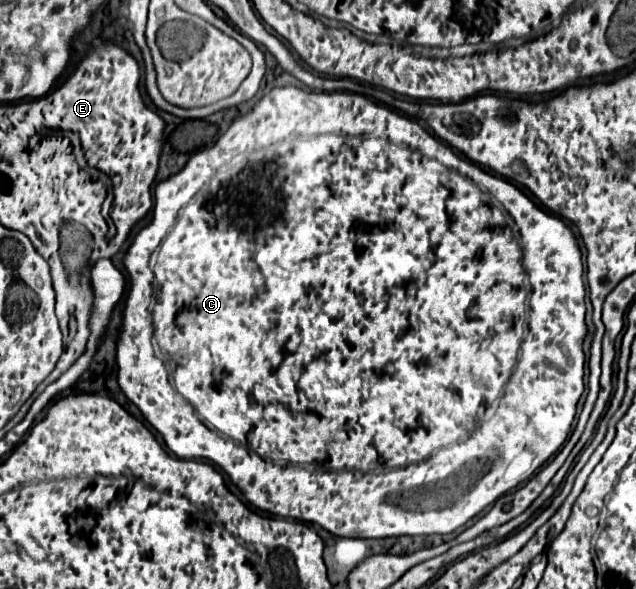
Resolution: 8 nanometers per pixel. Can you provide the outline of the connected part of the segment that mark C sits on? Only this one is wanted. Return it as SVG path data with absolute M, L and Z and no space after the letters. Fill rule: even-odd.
M274 87L274 89L272 89L272 91L270 91L270 93L266 93L266 95L264 95L264 97L262 97L262 99L260 99L260 103L258 103L258 105L256 105L256 107L254 107L254 109L252 109L252 111L250 111L250 113L248 113L248 115L242 115L242 117L238 117L238 119L236 119L236 121L234 121L234 123L232 123L232 125L230 125L230 127L228 127L228 131L226 131L226 133L222 133L222 135L220 135L220 137L218 137L218 141L216 141L216 143L214 143L214 145L212 145L212 147L206 147L206 149L202 149L202 151L198 151L198 153L194 153L194 155L192 155L192 157L190 157L190 161L188 161L188 163L186 163L186 167L184 167L184 169L182 169L182 171L180 171L180 173L176 173L176 175L172 175L172 177L170 177L170 179L166 179L166 181L162 181L162 183L158 183L158 185L156 185L156 203L154 203L154 219L152 219L152 223L150 223L150 225L148 225L148 227L144 227L144 229L142 229L142 231L140 231L140 233L138 233L138 235L136 235L136 239L134 239L134 243L132 243L132 247L130 247L130 249L128 249L128 253L126 253L126 259L124 259L124 265L126 265L126 269L128 269L128 273L130 273L130 293L128 293L128 299L126 299L126 307L124 307L124 323L122 323L122 333L120 333L120 337L118 337L118 351L116 351L116 363L118 363L118 383L120 383L120 389L122 389L122 391L124 391L124 395L126 395L126 397L128 397L128 399L130 399L130 401L132 401L132 403L134 403L134 405L136 405L136 407L138 407L138 409L140 409L140 411L142 411L142 415L144 415L144 417L146 417L146 419L148 419L148 423L150 423L150 425L152 425L152 427L154 427L154 429L156 429L156 431L158 431L158 433L160 433L160 435L162 435L162 437L164 437L164 443L166 443L166 445L168 445L168 449L170 449L170 451L172 451L172 453L176 453L176 455L178 455L178 457L180 457L180 459L208 459L208 461L212 461L212 463L214 463L214 465L218 465L218 467L220 467L220 469L222 469L222 471L224 471L224 473L226 473L226 475L228 475L228 477L230 477L230 479L232 479L232 483L234 483L234 485L236 485L236 487L238 487L238 489L240 489L240 491L242 491L242 493L244 493L244 497L246 497L246 499L248 499L248 503L250 503L250 505L254 505L254 507L256 507L256 509L260 509L260 511L268 511L268 513L272 513L272 515L278 515L278 517L286 517L286 519L298 519L298 521L308 521L308 523L316 523L316 525L320 525L320 527L324 527L324 529L326 529L326 531L330 531L330 533L332 533L332 535L336 535L336 537L360 537L360 539L372 539L372 537L374 537L374 539L384 539L384 537L400 537L400 535L422 535L422 537L426 537L426 535L436 535L436 533L442 533L442 535L446 535L446 533L452 533L452 531L456 531L456 529L458 529L458 527L460 527L460 525L464 525L464 523L466 523L466 521L468 521L468 519L472 519L472 517L476 517L476 515L478 515L478 513L482 513L482 511L484 511L484 509L486 509L486 507L488 507L488 505L492 505L492 503L494 503L494 501L496 501L496 499L500 499L500 497L502 497L502 495L506 495L506 493L508 493L508 491L512 491L512 489L516 489L516 487L518 487L518 485L520 485L520 483L524 483L524 481L528 481L528 479L530 479L530 477L532 477L532 475L534 475L534 473L536 473L536 471L538 471L538 469L540 469L540 467L542 467L542 465L544 465L544 463L546 463L546 461L548 461L548 459L550 459L550 457L552 457L552 455L554 455L554 453L556 453L556 451L558 451L558 449L560 449L560 447L562 447L562 443L564 443L564 441L566 441L566 437L568 437L568 431L570 431L570 425L572 425L572 421L574 421L574 415L576 415L576 403L578 403L578 399L580 399L580 395L582 395L582 391L584 391L584 383L582 383L582 377L584 377L584 339L586 339L586 335L588 335L588 327L586 327L586 321L584 321L584 315L586 315L586 305L584 305L584 295L586 295L586 291L584 291L584 277L583 277L583 275L584 275L584 265L583 265L583 262L582 262L582 257L580 257L580 249L578 249L578 243L576 243L576 237L574 237L574 235L572 235L572 231L570 231L570 229L568 229L568 225L566 225L566 223L564 223L564 221L562 221L562 219L558 219L558 217L554 217L554 215L550 215L550 213L546 213L546 211L542 211L542 209L540 209L540 207L536 207L536 205L534 205L534 203L532 203L532 201L530 201L530 199L528 199L528 197L526 197L526 195L524 195L524 193L522 193L522 191L520 191L520 189L518 189L518 187L516 187L516 185L512 185L512 183L508 183L508 181L506 181L506 179L502 179L502 177L496 177L496 175L490 175L490 173L486 173L486 171L482 171L482 169L480 169L480 167L478 167L478 165L474 165L474 163L470 163L470 161L466 161L466 159L462 159L462 157L458 157L458 155L456 155L456 153L454 153L454 151L452 151L452 149L450 149L450 147L448 147L448 145L446 145L446 143L444 143L444 141L440 141L440 139L438 139L438 137L434 137L434 135L432 135L432 133L428 133L428 131L426 131L426 129L424 129L424 127L422 127L422 125L420 125L420 123L416 123L416 121L412 121L412 119L410 119L410 117L406 117L406 115L400 115L400 113L396 113L396 111L392 111L392 109L388 109L388 107L384 107L384 105L380 105L380 103L374 103L374 101L370 101L370 99L366 99L366 97L362 97L362 95L354 95L354 93L342 93L342 92L348 92L348 91L335 91L335 92L331 92L331 93L328 93L328 92L317 92L317 91L312 91L312 93L304 93L304 91L300 91L300 89L296 89L296 87ZM506 213L510 213L510 217L512 217L512 219L514 219L514 221L516 221L516 225L518 225L518 230L517 230L517 231L516 231L516 232L515 232L515 231L512 231L512 227L510 227L510 225L506 225L506 221L508 221L508 219L506 219ZM520 239L522 239L522 245L524 245L524 271L526 271L526 273L528 273L528 280L529 280L529 285L528 285L528 289L524 289L524 277L526 277L526 273L524 273L524 271L522 271L522 265L520 265L520 257L522 257L522 251L520 251L520 246L521 246L521 243L520 243ZM238 277L240 277L240 281L242 281L242 285L238 285L238 283L236 283L236 279L238 279ZM526 293L528 293L528 297L527 297L527 298L529 298L529 305L528 305L528 308L527 308L527 309L526 309L526 310L527 310L527 312L526 312L526 311L524 311L524 299L526 299ZM500 395L502 395L502 399L500 399L500 405L498 405L498 409L496 409L496 413L494 413L494 415L492 415L492 417L490 417L490 419L488 419L488 421L484 421L484 423L480 423L480 421L482 421L482 419L484 419L484 417L482 417L482 415L486 415L486 409L488 409L488 405L490 405L490 403L492 403L492 401L494 401L494 399L498 399L498 397L500 397Z

